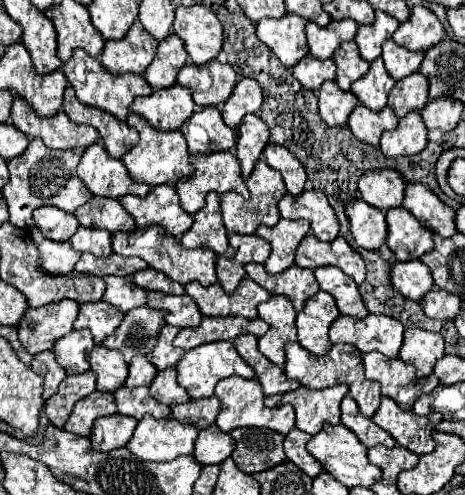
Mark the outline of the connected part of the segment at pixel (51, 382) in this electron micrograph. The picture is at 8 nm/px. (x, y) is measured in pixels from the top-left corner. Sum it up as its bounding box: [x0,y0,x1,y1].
[31,350,67,400]

